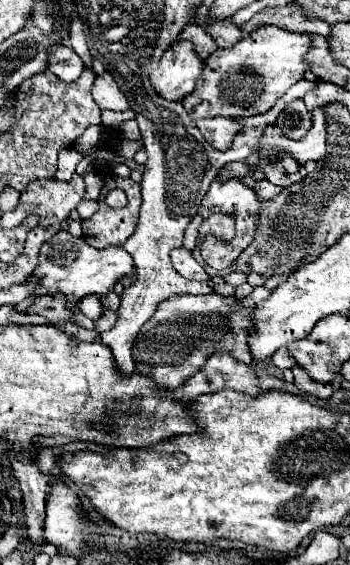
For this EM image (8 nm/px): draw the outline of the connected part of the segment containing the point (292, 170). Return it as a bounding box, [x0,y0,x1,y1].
[257,157,307,187]

